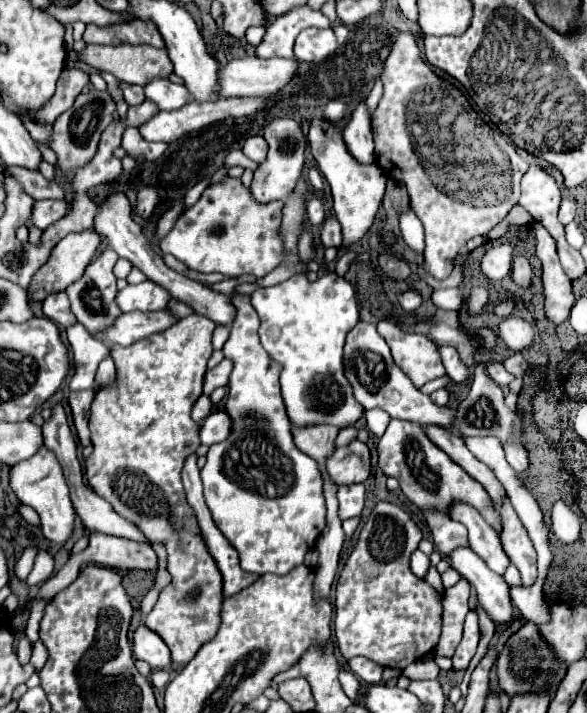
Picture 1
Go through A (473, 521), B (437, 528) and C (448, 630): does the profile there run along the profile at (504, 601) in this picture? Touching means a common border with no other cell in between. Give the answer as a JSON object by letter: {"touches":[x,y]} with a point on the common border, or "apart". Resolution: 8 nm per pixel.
{"A":{"touches":[484,560]},"B":{"touches":[456,548]},"C":{"touches":[467,580]}}

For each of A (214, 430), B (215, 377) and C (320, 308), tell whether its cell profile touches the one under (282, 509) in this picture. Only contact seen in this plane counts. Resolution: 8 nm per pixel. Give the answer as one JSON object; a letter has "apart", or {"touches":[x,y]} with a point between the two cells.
{"A":{"touches":[231,428]},"B":{"touches":[231,369]},"C":{"touches":[271,358]}}

